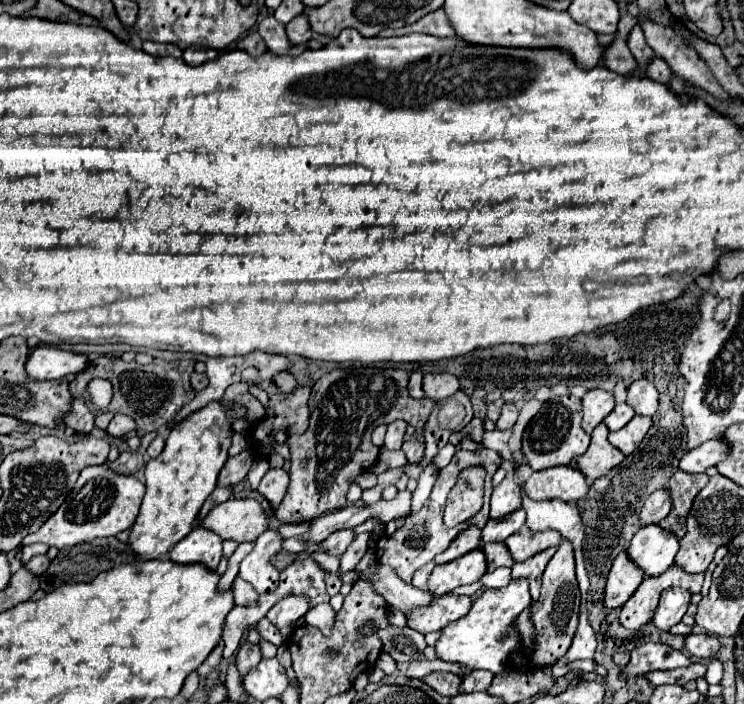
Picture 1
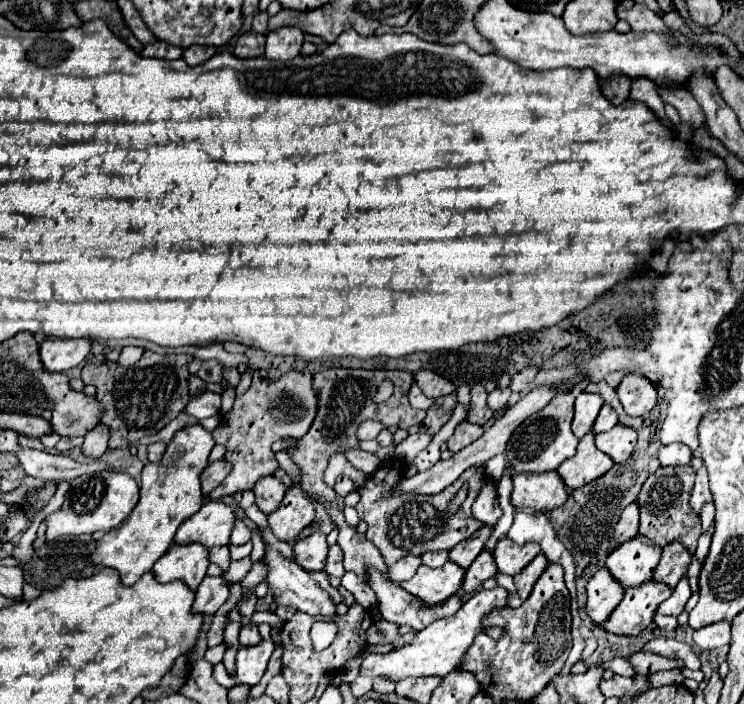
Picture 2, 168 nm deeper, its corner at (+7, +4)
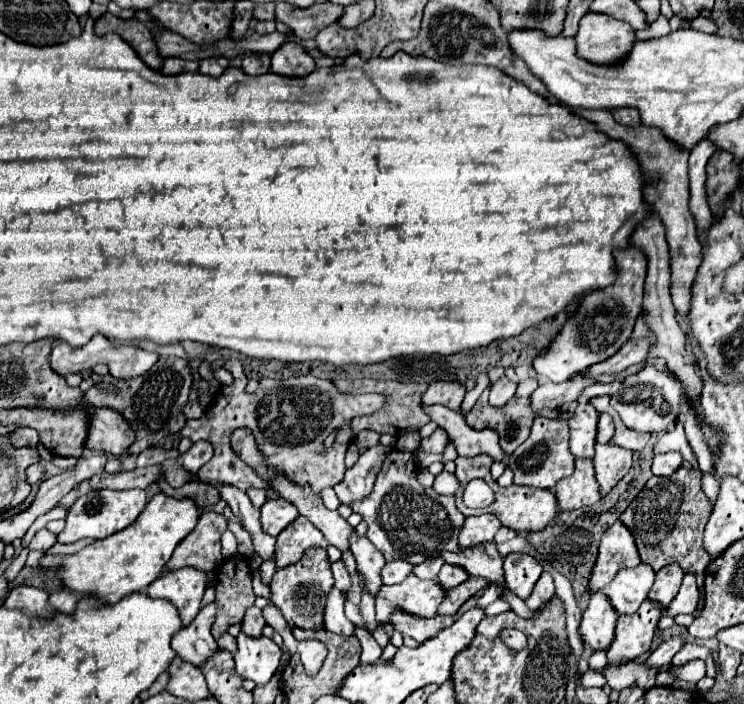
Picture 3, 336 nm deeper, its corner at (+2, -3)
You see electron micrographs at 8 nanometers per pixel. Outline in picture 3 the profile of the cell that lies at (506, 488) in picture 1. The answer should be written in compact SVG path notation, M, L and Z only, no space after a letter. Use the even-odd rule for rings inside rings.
M493 514L469 516L459 534L459 544L461 544L461 548L469 548L469 546L475 546L481 542L489 542L489 540L493 540L493 536L499 528L501 528L501 522Z

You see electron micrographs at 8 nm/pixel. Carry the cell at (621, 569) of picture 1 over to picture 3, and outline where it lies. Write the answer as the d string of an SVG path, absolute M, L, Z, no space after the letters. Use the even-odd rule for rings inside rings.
M601 590L591 594L589 606L583 612L583 620L579 626L583 642L587 642L593 650L607 650L607 646L613 640L615 622L617 622L617 612L613 610L609 598Z

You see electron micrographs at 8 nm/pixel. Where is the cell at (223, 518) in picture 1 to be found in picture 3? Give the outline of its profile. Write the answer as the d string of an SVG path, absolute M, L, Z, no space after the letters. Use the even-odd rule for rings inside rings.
M205 512L201 514L195 530L179 542L171 560L167 562L169 570L183 566L193 566L199 570L215 570L221 560L221 534L227 530L227 520L223 514Z

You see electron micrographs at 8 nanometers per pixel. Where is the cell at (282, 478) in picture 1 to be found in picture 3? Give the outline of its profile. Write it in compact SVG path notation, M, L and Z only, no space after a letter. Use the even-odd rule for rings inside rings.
M273 498L267 500L261 508L261 524L265 528L265 532L269 532L271 536L277 536L283 528L287 528L291 524L291 520L295 520L299 516L297 508L293 508L293 504L289 504L283 498Z

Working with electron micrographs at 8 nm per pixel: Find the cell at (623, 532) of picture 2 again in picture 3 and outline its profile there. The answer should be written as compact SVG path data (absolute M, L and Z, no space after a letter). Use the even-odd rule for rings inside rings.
M617 520L611 528L607 528L599 544L599 558L593 570L593 580L589 582L589 590L597 592L605 588L621 568L637 566L639 562L641 558L635 548L633 534L621 520Z

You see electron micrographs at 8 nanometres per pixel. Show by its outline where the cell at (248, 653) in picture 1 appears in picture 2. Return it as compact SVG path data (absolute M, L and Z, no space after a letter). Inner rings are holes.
M246 623L240 627L240 645L256 645L258 641L262 641L262 637L256 623Z

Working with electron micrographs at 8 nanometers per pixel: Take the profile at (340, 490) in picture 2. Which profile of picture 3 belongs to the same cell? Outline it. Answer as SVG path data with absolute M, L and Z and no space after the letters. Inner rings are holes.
M379 444L379 446L365 450L359 456L357 464L353 468L349 468L345 472L345 478L335 486L335 492L337 492L337 498L341 500L341 504L351 504L351 502L363 500L371 492L375 476L381 470L381 464L389 452L391 452L389 446Z

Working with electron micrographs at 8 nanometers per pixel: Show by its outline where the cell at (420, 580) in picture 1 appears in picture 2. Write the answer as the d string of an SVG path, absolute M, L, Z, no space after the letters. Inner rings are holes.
M408 555L408 557L402 557L400 561L396 561L394 565L388 567L388 577L398 583L398 581L404 581L404 579L410 579L414 573L416 573L416 567L420 565L420 557L416 555Z

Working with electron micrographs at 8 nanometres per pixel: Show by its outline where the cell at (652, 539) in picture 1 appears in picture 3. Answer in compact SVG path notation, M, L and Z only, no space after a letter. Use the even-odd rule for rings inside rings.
M641 562L635 568L621 568L613 582L605 586L605 594L609 596L613 608L619 614L633 614L643 600L647 600L647 594L655 582L655 570Z

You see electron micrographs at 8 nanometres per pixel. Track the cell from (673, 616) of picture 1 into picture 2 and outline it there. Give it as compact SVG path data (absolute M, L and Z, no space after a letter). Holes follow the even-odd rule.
M682 577L680 583L676 585L676 589L672 591L672 595L658 607L658 613L662 615L674 615L678 617L684 607L686 607L686 601L690 599L690 585L688 585L688 577Z

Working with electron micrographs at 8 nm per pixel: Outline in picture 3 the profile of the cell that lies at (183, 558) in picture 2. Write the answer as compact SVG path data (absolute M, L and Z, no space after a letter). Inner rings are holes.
M179 568L161 574L153 584L149 584L147 594L151 598L171 600L177 606L183 624L187 626L201 608L205 588L207 588L205 572L197 568Z

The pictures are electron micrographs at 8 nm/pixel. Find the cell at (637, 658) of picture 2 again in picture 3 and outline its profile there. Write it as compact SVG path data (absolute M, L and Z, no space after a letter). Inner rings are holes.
M693 660L693 662L687 662L683 666L671 666L669 674L673 674L679 680L695 684L705 676L705 662L703 660Z

